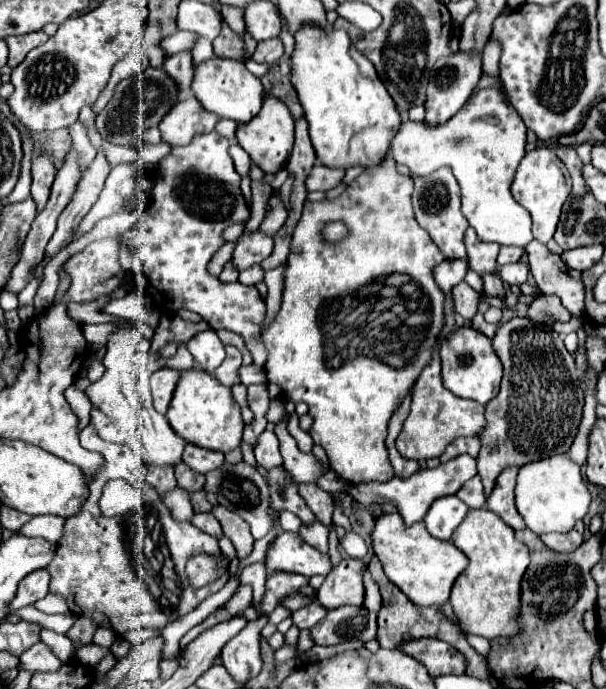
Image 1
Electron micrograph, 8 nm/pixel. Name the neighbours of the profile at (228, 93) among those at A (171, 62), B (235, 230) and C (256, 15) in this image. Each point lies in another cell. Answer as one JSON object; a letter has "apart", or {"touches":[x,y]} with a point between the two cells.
{"A":{"touches":[192,76]},"B":"apart","C":"apart"}

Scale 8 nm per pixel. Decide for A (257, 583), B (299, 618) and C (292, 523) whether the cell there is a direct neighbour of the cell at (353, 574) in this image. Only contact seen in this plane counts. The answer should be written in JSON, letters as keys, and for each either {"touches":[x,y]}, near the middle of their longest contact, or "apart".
{"A":"apart","B":{"touches":[322,605]},"C":"apart"}

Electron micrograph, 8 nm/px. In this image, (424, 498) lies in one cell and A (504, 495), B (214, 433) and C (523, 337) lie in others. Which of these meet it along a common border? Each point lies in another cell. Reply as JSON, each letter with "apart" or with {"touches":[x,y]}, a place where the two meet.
{"A":"apart","B":"apart","C":{"touches":[476,465]}}

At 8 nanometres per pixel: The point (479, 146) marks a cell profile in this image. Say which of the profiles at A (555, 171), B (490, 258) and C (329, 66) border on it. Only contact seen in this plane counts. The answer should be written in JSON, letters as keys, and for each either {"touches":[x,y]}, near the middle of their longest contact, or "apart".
{"A":{"touches":[518,202]},"B":{"touches":[483,240]},"C":{"touches":[392,138]}}

